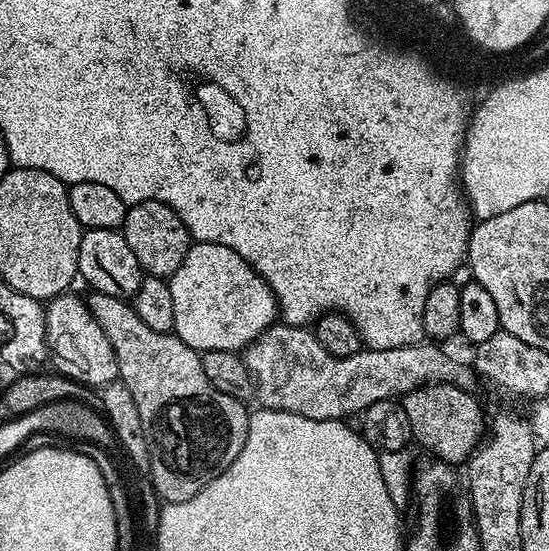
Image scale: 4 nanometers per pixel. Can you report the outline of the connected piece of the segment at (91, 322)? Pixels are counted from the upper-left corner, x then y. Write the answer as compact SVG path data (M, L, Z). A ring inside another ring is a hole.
M68 291L60 293L57 297L52 297L46 302L47 311L47 347L52 358L60 361L61 371L65 376L71 377L74 381L79 381L83 385L92 387L102 387L108 385L110 381L119 380L119 368L117 367L117 355L113 355L113 343L109 343L109 335L101 331L97 319L89 311L86 300L81 296L74 297L74 292Z

